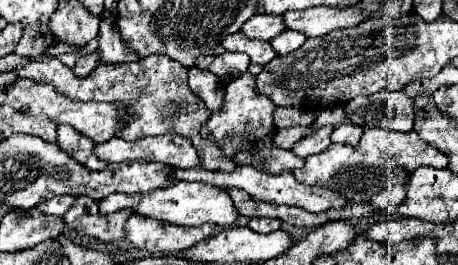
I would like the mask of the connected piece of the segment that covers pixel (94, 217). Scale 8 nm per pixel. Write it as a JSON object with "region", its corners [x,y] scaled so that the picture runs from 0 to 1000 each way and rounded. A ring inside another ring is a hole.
{"region":[[[164,736],[159,781],[142,804],[138,834],[146,857],[168,864],[194,894],[221,902],[221,909],[264,909],[273,894],[269,879],[269,842],[286,796],[251,796],[238,811],[221,811],[212,766],[194,743]]]}

